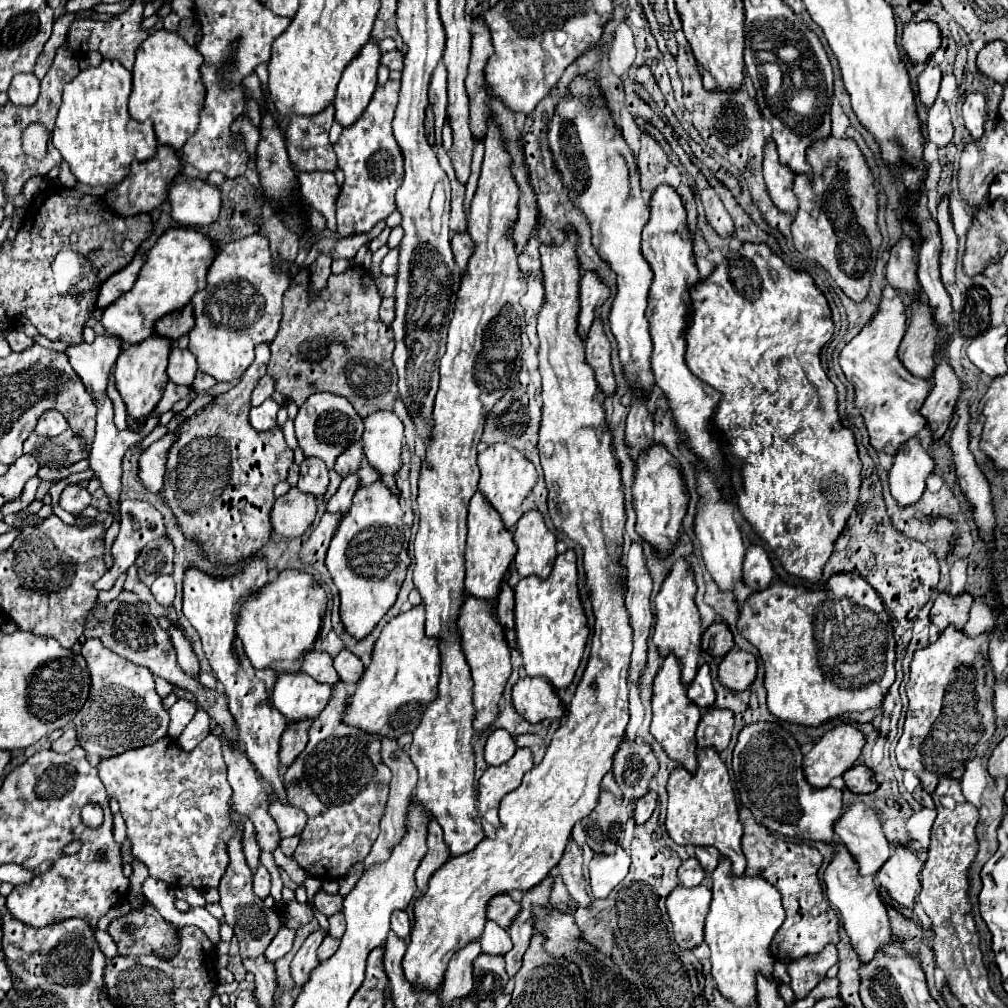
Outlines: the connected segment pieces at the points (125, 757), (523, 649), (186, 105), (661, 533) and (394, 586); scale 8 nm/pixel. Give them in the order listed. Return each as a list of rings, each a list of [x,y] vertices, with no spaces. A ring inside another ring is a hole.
[[[209,734],[191,752],[181,750],[177,740],[165,736],[155,744],[127,750],[115,758],[105,758],[97,766],[99,778],[105,784],[107,796],[115,798],[121,806],[121,816],[127,824],[127,838],[131,840],[133,858],[141,860],[149,868],[149,876],[167,882],[169,886],[193,886],[193,888],[217,888],[221,876],[227,870],[229,854],[227,844],[221,842],[221,832],[229,826],[231,812],[231,786],[227,782],[227,766],[221,754],[221,738]]]
[[[575,550],[559,554],[547,578],[527,576],[519,580],[515,586],[515,636],[527,676],[543,676],[555,688],[567,688],[573,682],[589,636],[577,588]]]
[[[165,28],[151,32],[149,38],[137,50],[137,60],[133,66],[133,90],[129,96],[129,114],[131,114],[131,118],[153,120],[159,142],[167,144],[175,150],[183,148],[183,144],[187,142],[189,136],[193,136],[193,132],[197,130],[197,124],[199,124],[199,106],[203,100],[203,82],[199,78],[201,62],[203,62],[203,58],[199,56],[199,52],[195,52],[193,46],[189,46],[179,34],[167,32]]]
[[[653,444],[651,450],[647,450],[643,458],[639,458],[635,470],[635,482],[633,482],[633,504],[637,510],[639,536],[651,542],[661,554],[667,554],[677,542],[681,520],[689,504],[689,490],[677,458],[671,452],[667,452],[663,444]]]
[[[383,482],[361,486],[355,492],[353,504],[347,514],[343,514],[325,558],[325,566],[339,590],[341,622],[355,640],[367,638],[375,624],[395,604],[411,564],[407,554],[409,536],[411,530],[403,522],[399,498]]]

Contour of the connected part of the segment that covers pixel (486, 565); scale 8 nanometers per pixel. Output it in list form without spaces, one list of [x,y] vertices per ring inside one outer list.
[[[475,492],[467,510],[469,514],[467,514],[467,550],[465,550],[465,568],[467,568],[465,590],[475,598],[491,600],[497,598],[503,574],[513,562],[515,544],[499,512],[485,500],[483,492]]]

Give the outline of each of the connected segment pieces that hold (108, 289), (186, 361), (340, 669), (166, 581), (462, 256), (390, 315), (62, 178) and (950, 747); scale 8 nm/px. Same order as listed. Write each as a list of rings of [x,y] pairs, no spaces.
[[[137,254],[127,268],[115,272],[113,276],[109,276],[109,278],[103,282],[103,286],[99,288],[97,314],[99,314],[103,308],[107,308],[113,300],[117,300],[121,294],[125,294],[127,290],[133,288],[135,280],[137,280],[137,276],[139,276],[139,270],[143,268],[143,264],[145,264],[145,256],[143,256],[143,254]]]
[[[173,348],[169,354],[169,366],[167,366],[167,376],[173,384],[177,386],[191,386],[193,378],[197,374],[197,362],[195,356],[189,350],[179,350]]]
[[[343,650],[343,652],[339,652],[339,654],[335,656],[333,662],[335,662],[335,670],[337,670],[339,678],[341,678],[345,684],[355,684],[355,682],[359,682],[361,674],[363,674],[363,664],[361,664],[361,660],[359,660],[355,654],[351,654],[349,650]]]
[[[159,576],[159,578],[155,578],[155,582],[151,586],[151,594],[155,596],[157,604],[171,606],[173,604],[173,598],[175,598],[175,582],[173,582],[173,576]]]
[[[455,232],[453,238],[451,238],[451,248],[453,248],[453,256],[455,256],[455,262],[461,270],[465,270],[467,266],[467,260],[473,252],[473,242],[469,238],[467,232]]]
[[[383,298],[379,314],[381,314],[381,320],[385,324],[391,324],[395,320],[395,300],[393,298]]]
[[[63,162],[61,164],[61,172],[59,172],[59,182],[65,186],[65,188],[69,188],[69,190],[73,190],[75,188],[75,184],[77,184],[77,178],[71,174],[71,170],[69,170],[69,166]]]
[[[945,592],[939,594],[931,608],[931,622],[943,632],[935,642],[915,650],[911,662],[911,676],[907,682],[909,708],[903,734],[895,748],[895,756],[901,768],[913,770],[917,774],[927,792],[933,792],[939,778],[945,774],[961,778],[967,762],[973,760],[977,754],[977,744],[991,738],[995,730],[995,680],[987,658],[989,636],[981,634],[977,638],[971,638],[963,632],[971,604],[973,596],[969,592],[963,592],[959,596],[951,596]]]

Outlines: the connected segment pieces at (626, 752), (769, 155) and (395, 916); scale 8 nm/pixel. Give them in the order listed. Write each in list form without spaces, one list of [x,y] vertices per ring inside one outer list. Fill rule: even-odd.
[[[621,744],[615,760],[613,774],[623,792],[623,798],[635,802],[635,798],[643,798],[649,792],[649,782],[657,774],[659,762],[653,750],[647,744]]]
[[[771,140],[765,146],[765,160],[763,160],[763,178],[769,190],[769,196],[773,200],[773,204],[791,214],[797,212],[797,196],[791,190],[791,182],[793,182],[793,172],[789,170],[789,166],[783,166],[779,162],[777,150],[775,150],[775,142]]]
[[[395,910],[391,914],[391,930],[399,936],[399,938],[407,938],[409,932],[411,932],[411,922],[409,922],[409,916],[405,910]]]

